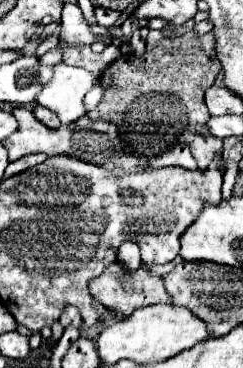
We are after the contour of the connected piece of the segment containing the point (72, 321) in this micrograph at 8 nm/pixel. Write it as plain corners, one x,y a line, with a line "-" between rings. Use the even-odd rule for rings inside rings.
71,306
71,308
67,308
67,310
63,310
63,316
59,318
59,322
61,322
61,326
63,326
63,328
67,328
67,326
75,326
77,330
81,330
81,326
83,326
79,310
75,310
73,306

